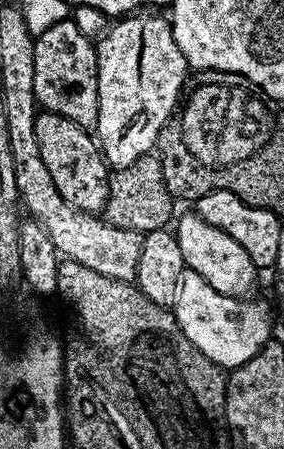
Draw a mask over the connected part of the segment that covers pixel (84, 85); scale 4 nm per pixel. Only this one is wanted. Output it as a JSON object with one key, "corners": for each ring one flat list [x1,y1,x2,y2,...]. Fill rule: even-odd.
{"corners":[[67,20,60,24,52,24,48,32,37,35,34,39,36,52,36,100,39,107,47,114,59,114,72,120,77,126,87,128,98,124,98,52,95,43,74,23]]}

